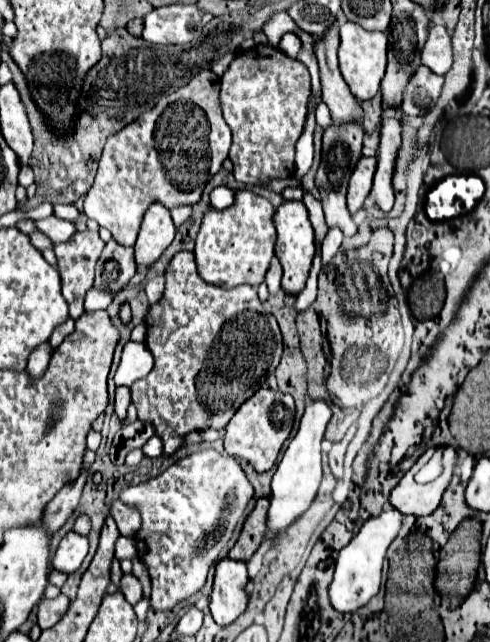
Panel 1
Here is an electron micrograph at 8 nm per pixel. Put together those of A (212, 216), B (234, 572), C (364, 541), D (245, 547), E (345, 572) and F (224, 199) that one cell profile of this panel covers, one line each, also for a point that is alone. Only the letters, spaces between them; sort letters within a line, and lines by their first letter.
A
B
C E
D
F

